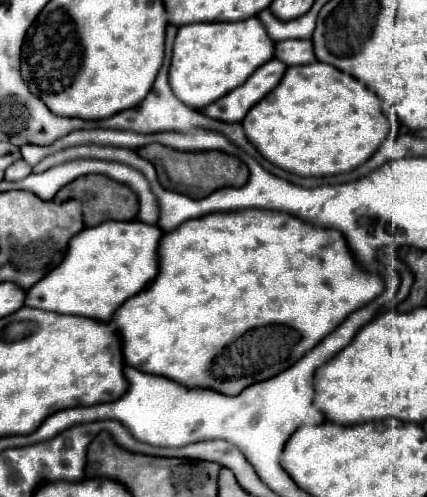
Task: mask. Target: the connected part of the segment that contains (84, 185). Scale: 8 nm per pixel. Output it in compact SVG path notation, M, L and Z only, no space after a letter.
M86 175L86 177L78 177L76 181L68 183L66 187L62 187L58 191L58 195L52 199L54 203L62 203L68 199L78 199L82 203L82 211L84 211L84 225L86 227L94 227L106 219L114 219L114 221L132 221L138 213L138 199L136 195L126 187L120 185L104 175Z

